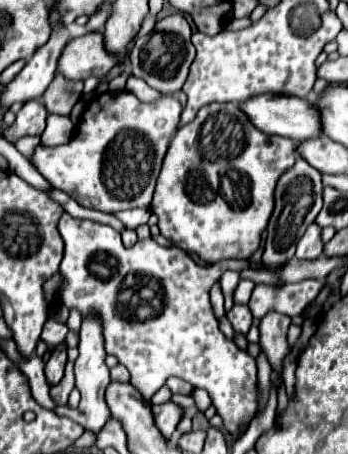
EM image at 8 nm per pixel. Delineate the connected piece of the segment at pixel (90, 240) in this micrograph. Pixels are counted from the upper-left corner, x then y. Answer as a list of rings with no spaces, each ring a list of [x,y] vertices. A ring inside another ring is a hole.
[[[68,212],[60,216],[58,232],[64,240],[64,258],[60,264],[60,300],[68,308],[78,308],[82,316],[90,312],[102,316],[106,352],[116,356],[118,362],[128,368],[132,376],[130,382],[132,386],[136,386],[142,398],[150,402],[158,388],[164,386],[170,376],[178,376],[190,382],[194,388],[202,388],[210,394],[212,404],[224,420],[224,428],[230,432],[232,438],[238,438],[238,434],[256,416],[260,406],[258,368],[254,358],[246,350],[240,350],[218,328],[218,320],[214,318],[208,292],[226,270],[240,272],[248,266],[248,260],[222,260],[212,266],[198,266],[180,248],[164,248],[152,238],[136,242],[136,246],[132,248],[124,248],[120,232],[116,228],[92,220],[78,220],[72,218]],[[144,292],[154,292],[154,300],[144,300]]]

